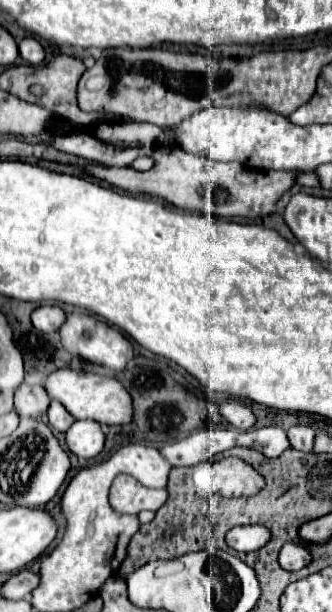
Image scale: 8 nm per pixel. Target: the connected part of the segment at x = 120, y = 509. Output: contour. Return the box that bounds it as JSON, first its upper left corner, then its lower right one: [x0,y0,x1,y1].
[110,486,168,514]

